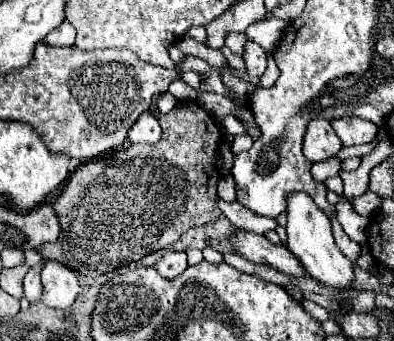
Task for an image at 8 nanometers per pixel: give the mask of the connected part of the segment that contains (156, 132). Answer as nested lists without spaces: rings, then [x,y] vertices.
[[[146,111],[144,115],[140,115],[138,123],[134,123],[134,127],[128,133],[128,139],[132,143],[158,143],[162,135],[162,129],[158,125],[158,117],[150,111]]]

